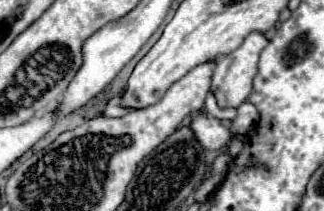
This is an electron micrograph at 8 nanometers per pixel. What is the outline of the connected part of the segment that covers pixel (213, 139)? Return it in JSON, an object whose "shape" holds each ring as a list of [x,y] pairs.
{"shape":[[[196,115],[196,117],[192,117],[190,127],[192,127],[196,139],[202,143],[204,149],[218,151],[218,149],[226,147],[232,139],[232,131],[226,125],[222,125],[222,121],[216,117]]]}

